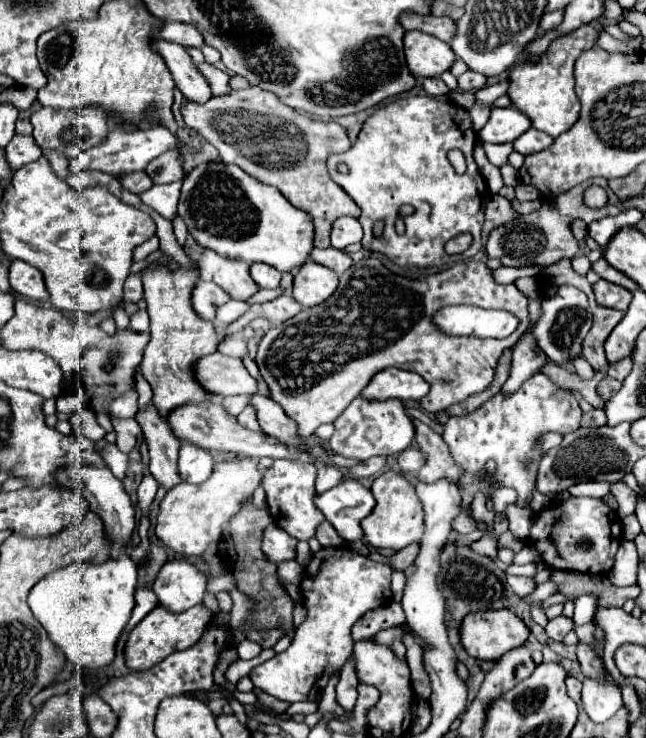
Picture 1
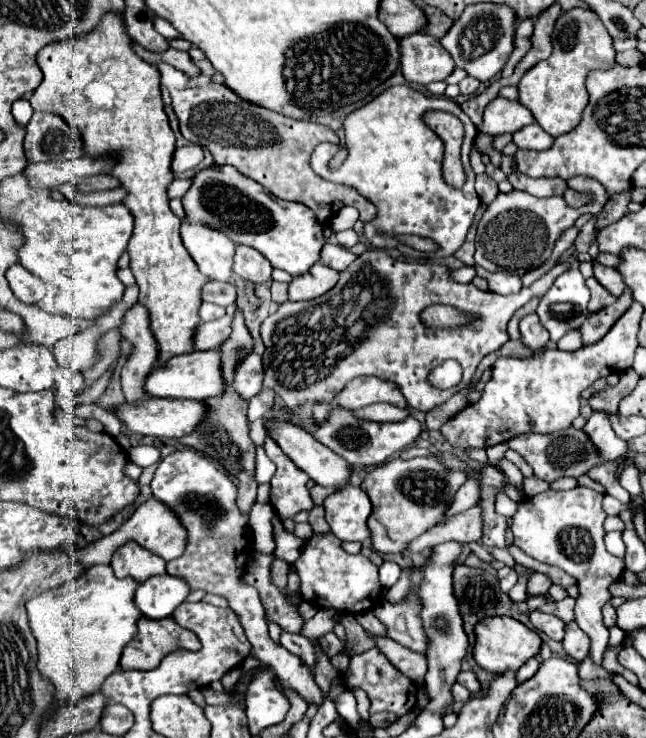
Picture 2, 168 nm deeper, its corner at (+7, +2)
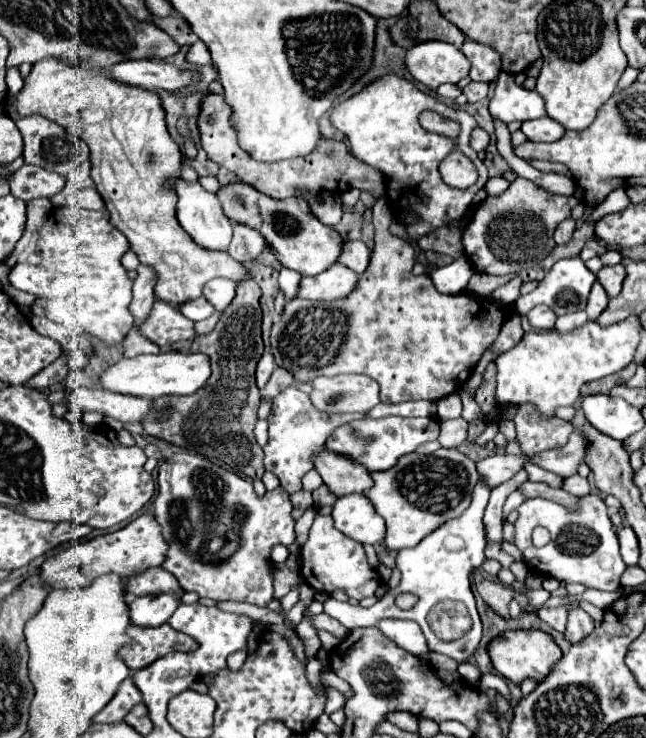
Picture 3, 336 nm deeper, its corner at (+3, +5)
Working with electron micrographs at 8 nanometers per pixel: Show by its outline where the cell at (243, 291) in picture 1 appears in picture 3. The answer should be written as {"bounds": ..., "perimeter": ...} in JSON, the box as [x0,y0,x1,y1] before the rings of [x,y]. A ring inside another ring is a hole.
{"bounds":[167,177,233,251],"perimeter":[[[175,177],[173,181],[167,183],[167,187],[171,187],[177,195],[177,219],[181,223],[181,227],[195,239],[195,243],[199,243],[205,249],[213,249],[213,251],[227,251],[227,245],[231,243],[231,235],[233,235],[233,227],[231,227],[231,219],[223,213],[223,207],[219,203],[217,193],[209,193],[207,189],[201,187],[199,181],[185,181],[183,177]]]}

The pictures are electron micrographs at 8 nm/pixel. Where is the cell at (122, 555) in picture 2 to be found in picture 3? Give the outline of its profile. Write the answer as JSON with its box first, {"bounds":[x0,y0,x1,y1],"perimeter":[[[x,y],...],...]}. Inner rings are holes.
{"bounds":[127,569,183,597],"perimeter":[[[149,569],[147,573],[141,573],[139,577],[131,577],[131,581],[127,581],[127,591],[133,597],[143,597],[143,595],[161,595],[161,593],[171,593],[175,597],[183,597],[183,589],[181,585],[175,581],[175,577],[171,573],[167,573],[165,569]]]}

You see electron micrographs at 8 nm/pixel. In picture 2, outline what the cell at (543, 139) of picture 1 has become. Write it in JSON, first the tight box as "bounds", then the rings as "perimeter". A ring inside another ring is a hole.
{"bounds":[513,124,553,150],"perimeter":[[[529,124],[513,134],[513,142],[521,150],[547,150],[553,144],[553,136],[549,136],[539,124]]]}

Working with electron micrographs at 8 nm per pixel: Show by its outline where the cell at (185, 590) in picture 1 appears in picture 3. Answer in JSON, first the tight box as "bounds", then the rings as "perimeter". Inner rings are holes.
{"bounds":[129,597,179,629],"perimeter":[[[137,597],[135,601],[129,603],[129,611],[131,611],[131,623],[143,629],[153,629],[159,627],[163,623],[167,623],[167,619],[171,617],[171,613],[179,607],[179,601],[175,601],[175,597]]]}

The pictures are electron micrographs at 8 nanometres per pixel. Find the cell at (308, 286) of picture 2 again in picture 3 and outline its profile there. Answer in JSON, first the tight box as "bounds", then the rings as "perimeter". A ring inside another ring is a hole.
{"bounds":[299,263,359,301],"perimeter":[[[335,263],[331,269],[315,275],[303,277],[299,285],[299,297],[311,301],[337,301],[347,299],[357,287],[359,275],[349,267]]]}

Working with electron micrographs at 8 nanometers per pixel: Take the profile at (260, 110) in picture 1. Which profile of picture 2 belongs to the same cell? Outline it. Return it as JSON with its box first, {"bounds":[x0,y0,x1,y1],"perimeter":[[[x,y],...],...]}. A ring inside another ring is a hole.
{"bounds":[157,62,375,228],"perimeter":[[[159,62],[157,68],[161,72],[161,84],[171,92],[173,110],[179,118],[181,134],[189,142],[207,148],[213,154],[215,164],[231,164],[245,176],[257,180],[273,196],[305,204],[315,212],[317,222],[323,228],[345,206],[357,208],[361,222],[369,222],[375,216],[375,206],[351,188],[337,186],[319,176],[313,176],[313,170],[309,166],[313,148],[319,142],[339,142],[337,134],[331,128],[309,120],[287,118],[259,104],[251,104],[235,96],[229,86],[215,84],[203,74],[197,78],[187,78],[167,62]]]}

